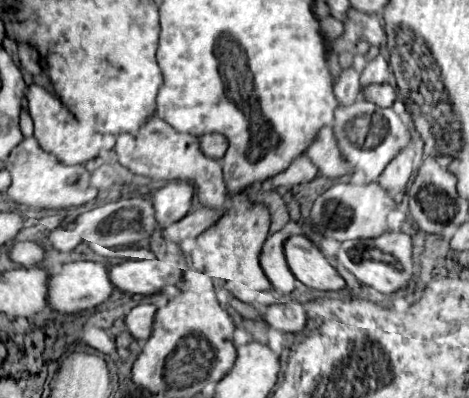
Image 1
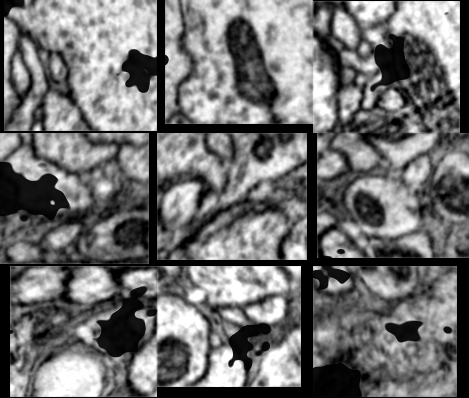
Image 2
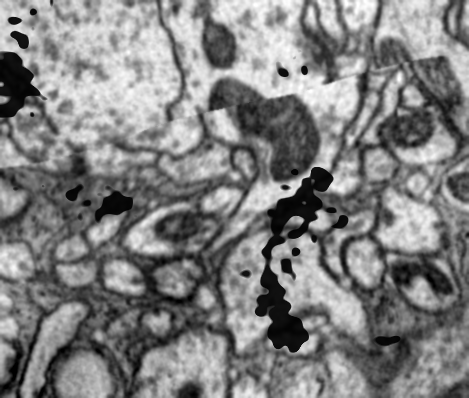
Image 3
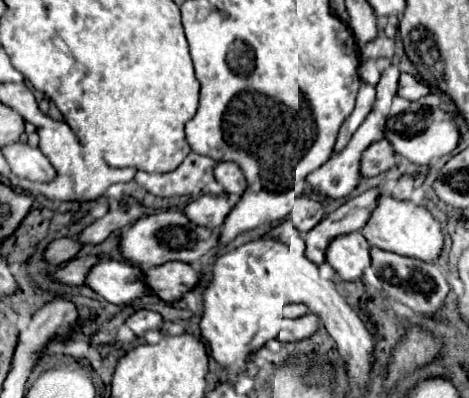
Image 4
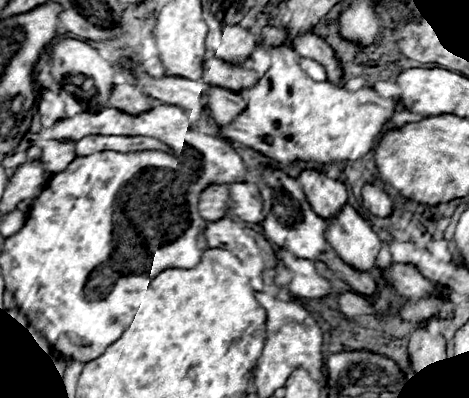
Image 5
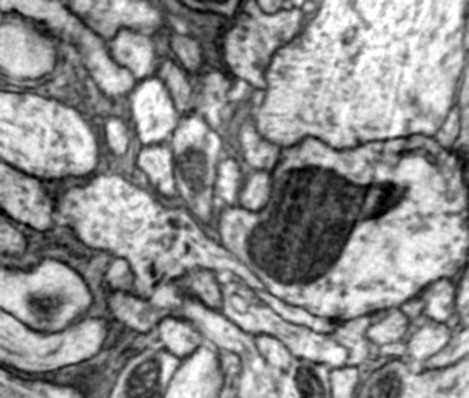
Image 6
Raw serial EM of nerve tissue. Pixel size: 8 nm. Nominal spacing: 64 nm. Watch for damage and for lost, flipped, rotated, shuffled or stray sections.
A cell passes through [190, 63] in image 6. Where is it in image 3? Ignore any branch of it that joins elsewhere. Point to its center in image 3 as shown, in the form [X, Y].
[75, 249]

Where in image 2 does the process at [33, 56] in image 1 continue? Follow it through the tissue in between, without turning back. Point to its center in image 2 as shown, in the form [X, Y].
[60, 74]

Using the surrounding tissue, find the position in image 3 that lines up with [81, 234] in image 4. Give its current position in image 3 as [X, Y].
[100, 227]

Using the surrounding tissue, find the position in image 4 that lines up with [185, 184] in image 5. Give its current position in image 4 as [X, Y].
[262, 165]

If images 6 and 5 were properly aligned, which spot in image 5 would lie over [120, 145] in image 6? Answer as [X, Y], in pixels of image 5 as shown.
[366, 188]

